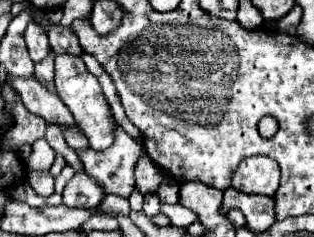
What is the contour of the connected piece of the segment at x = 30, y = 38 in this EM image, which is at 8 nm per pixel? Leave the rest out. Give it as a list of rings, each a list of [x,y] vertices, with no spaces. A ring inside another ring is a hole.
[[[29,24],[27,30],[25,30],[25,42],[27,42],[27,48],[29,48],[29,56],[33,62],[41,62],[45,60],[45,56],[51,52],[51,44],[47,40],[47,34],[43,32],[41,26],[37,24]]]

